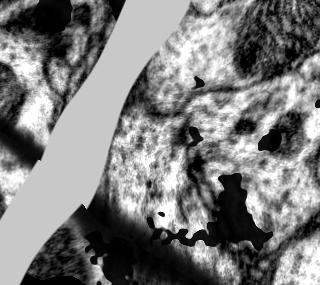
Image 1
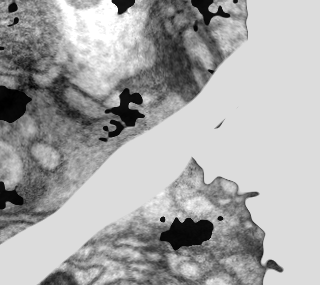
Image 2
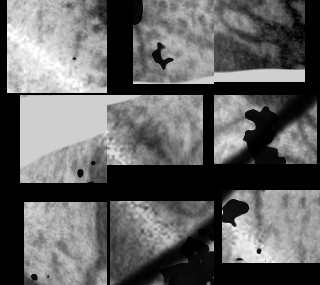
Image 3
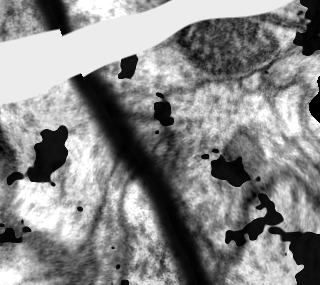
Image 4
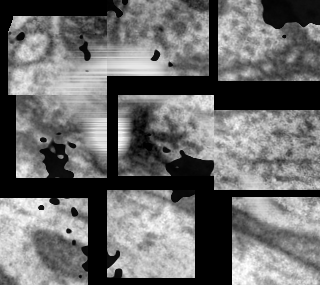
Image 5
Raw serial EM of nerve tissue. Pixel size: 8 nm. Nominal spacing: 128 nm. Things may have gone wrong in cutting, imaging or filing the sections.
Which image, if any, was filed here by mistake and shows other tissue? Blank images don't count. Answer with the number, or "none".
2

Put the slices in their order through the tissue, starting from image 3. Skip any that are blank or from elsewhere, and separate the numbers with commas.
3, 4, 5, 1

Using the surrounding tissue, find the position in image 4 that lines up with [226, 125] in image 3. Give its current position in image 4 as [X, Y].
[191, 89]

